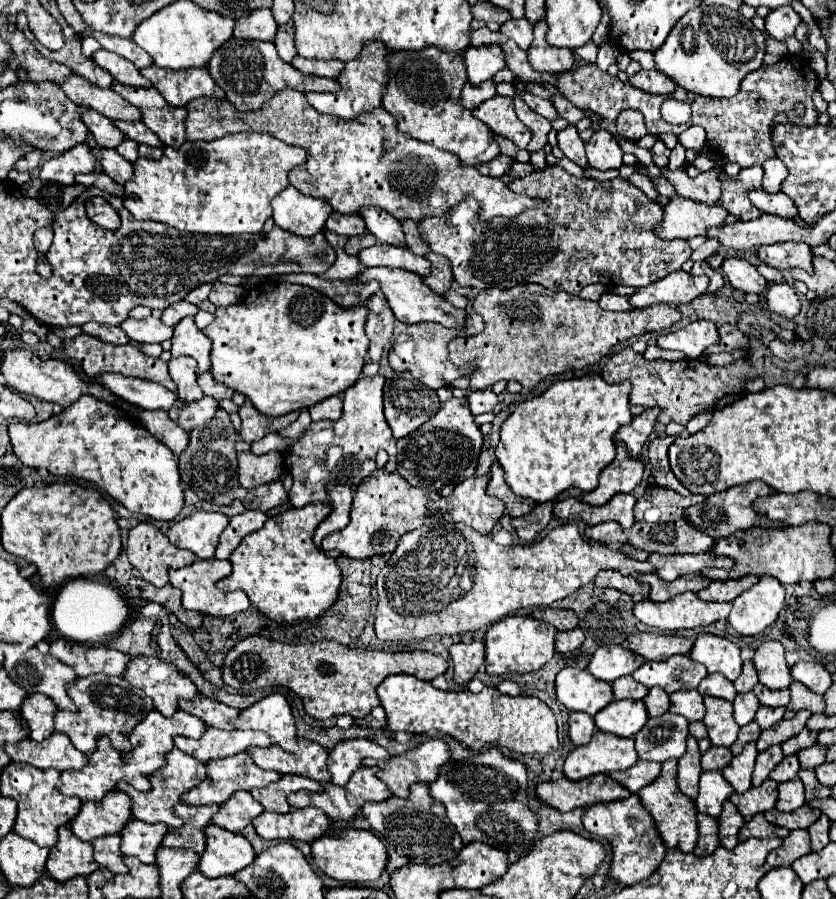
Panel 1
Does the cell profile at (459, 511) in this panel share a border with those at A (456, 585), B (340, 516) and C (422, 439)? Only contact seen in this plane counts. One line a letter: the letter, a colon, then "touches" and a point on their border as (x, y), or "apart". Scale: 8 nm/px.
A: touches (466, 525)
B: apart
C: touches (457, 485)

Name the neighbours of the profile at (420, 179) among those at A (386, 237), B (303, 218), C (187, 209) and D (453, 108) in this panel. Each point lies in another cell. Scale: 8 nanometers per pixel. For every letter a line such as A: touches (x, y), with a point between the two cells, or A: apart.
A: touches (384, 211)
B: touches (313, 196)
C: touches (262, 133)
D: touches (426, 142)

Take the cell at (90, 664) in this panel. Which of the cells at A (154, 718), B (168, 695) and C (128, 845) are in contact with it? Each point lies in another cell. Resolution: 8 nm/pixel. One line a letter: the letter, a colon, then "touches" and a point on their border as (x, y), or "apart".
A: apart
B: touches (126, 666)
C: apart

